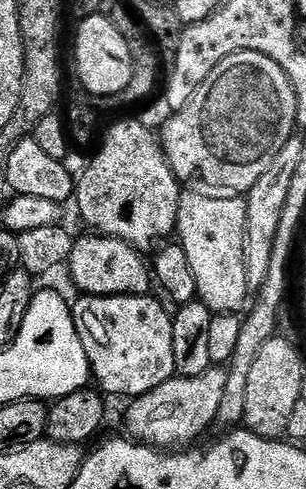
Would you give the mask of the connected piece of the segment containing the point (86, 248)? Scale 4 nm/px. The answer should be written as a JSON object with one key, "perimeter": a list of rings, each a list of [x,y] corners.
{"perimeter":[[[84,235],[75,242],[68,257],[67,272],[72,272],[72,281],[80,288],[81,294],[89,297],[126,297],[144,295],[149,292],[150,269],[145,258],[125,241],[116,237]]]}

